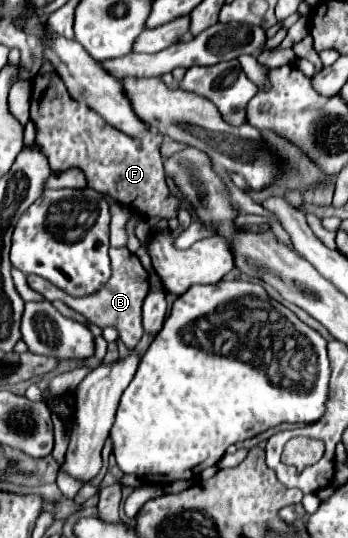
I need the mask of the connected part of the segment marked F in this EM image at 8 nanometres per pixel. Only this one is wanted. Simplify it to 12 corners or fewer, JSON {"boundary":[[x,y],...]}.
{"boundary":[[34,77],[34,143],[54,173],[170,221],[160,133],[130,137]]}

